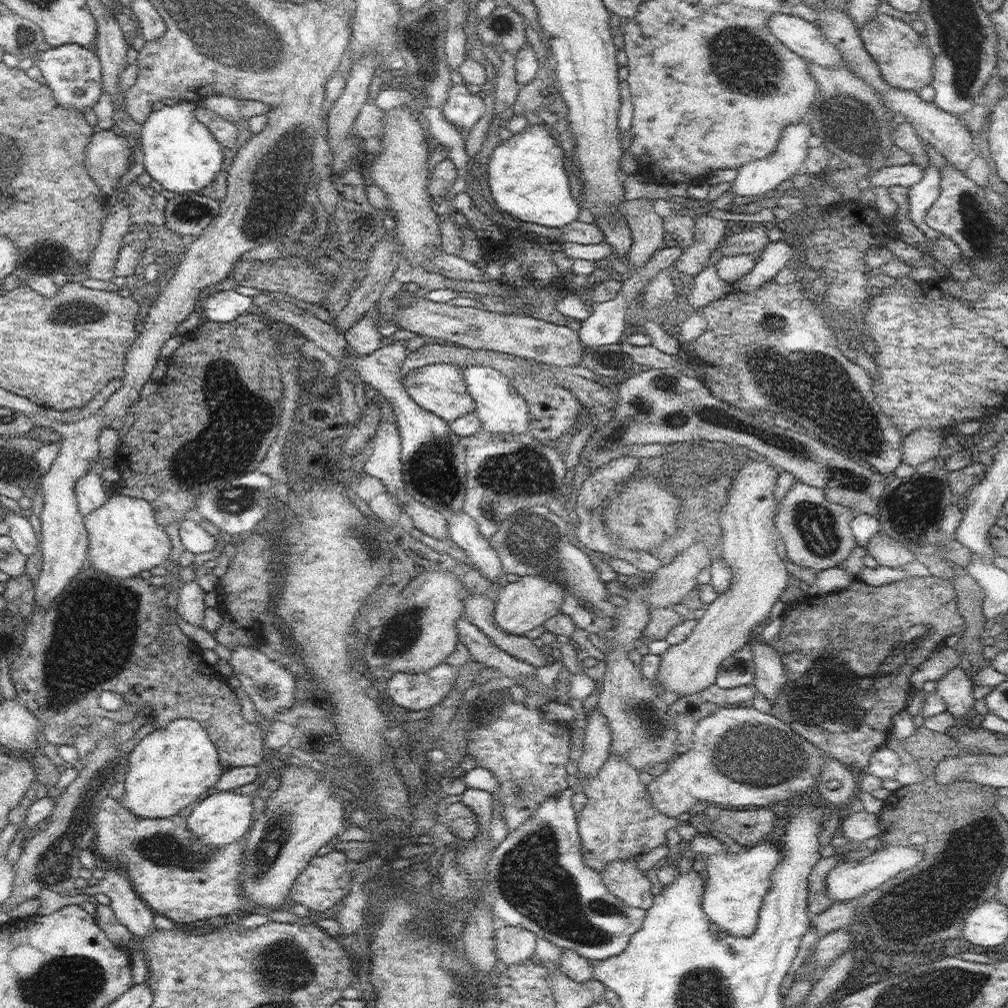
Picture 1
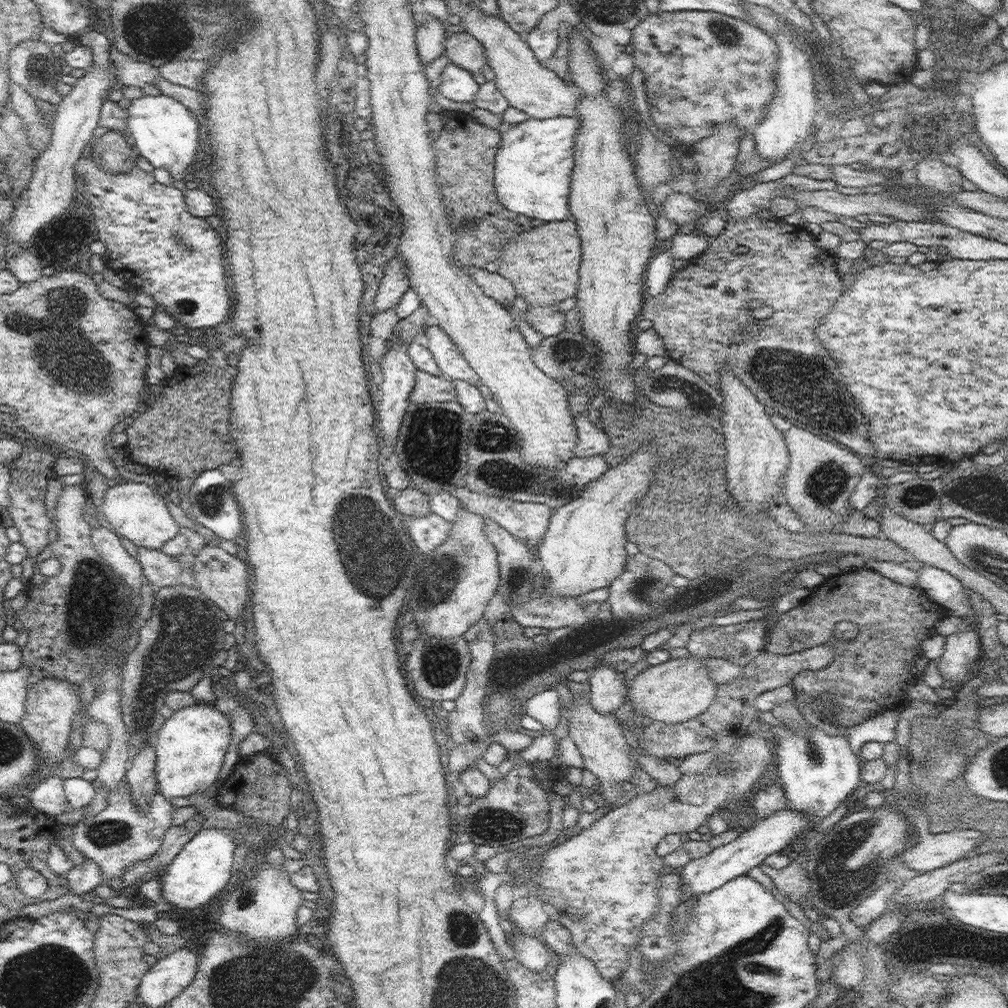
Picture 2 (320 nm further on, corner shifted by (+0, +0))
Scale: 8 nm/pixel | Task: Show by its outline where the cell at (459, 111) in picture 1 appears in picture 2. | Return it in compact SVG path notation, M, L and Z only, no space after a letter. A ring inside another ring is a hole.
M449 63L444 67L439 81L440 96L454 102L472 101L479 89L479 84L474 81L473 74L454 63Z

